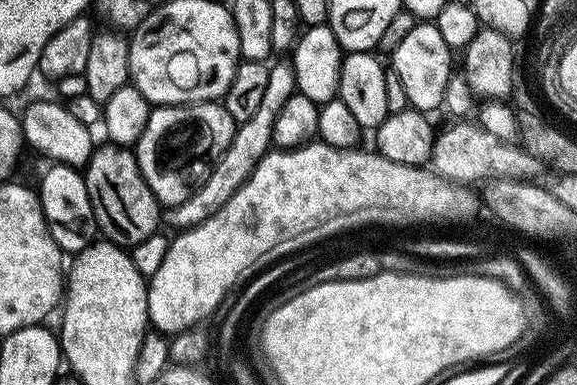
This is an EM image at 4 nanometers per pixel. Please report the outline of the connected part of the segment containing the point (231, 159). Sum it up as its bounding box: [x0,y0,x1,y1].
[163,60,297,231]

